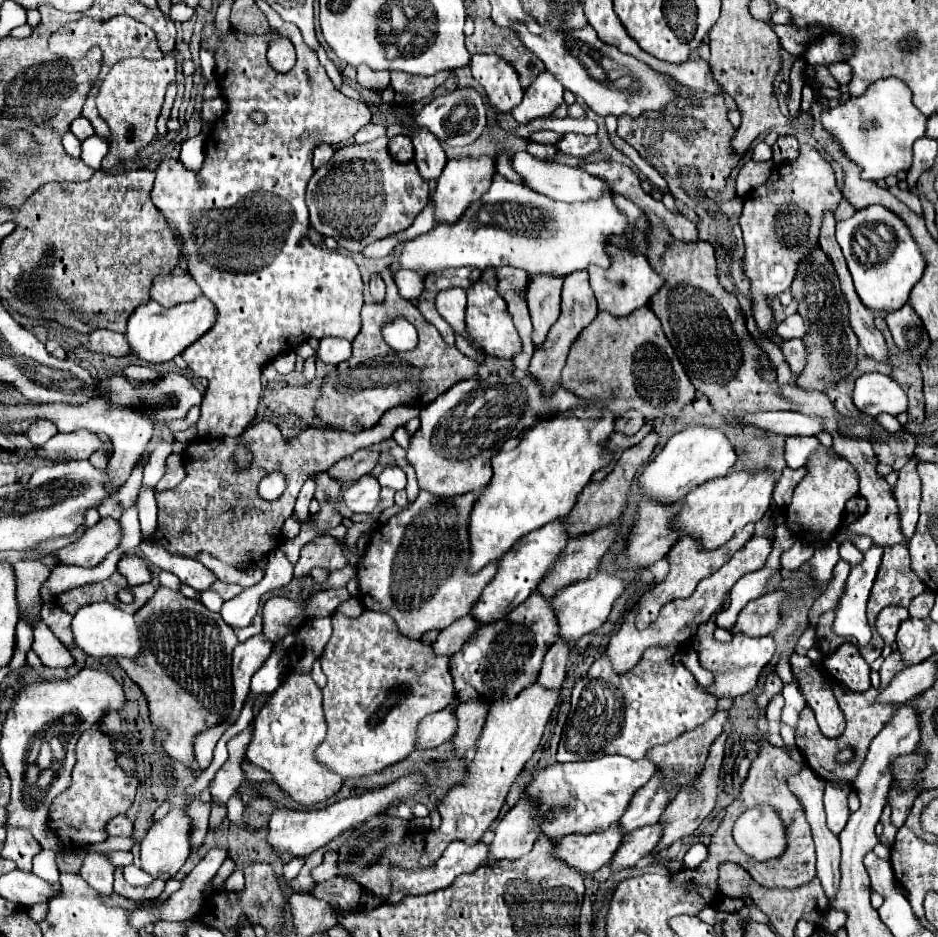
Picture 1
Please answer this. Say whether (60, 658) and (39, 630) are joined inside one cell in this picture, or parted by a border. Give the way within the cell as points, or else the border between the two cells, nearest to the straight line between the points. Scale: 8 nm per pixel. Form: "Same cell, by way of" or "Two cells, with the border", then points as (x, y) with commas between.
Same cell, by way of (48, 644)

